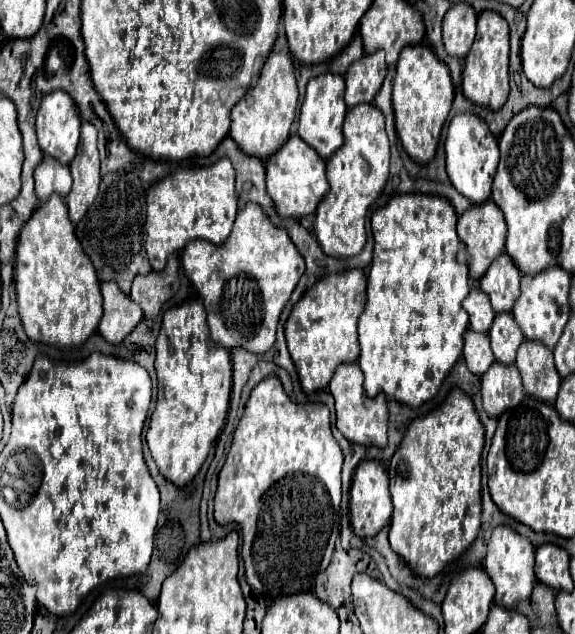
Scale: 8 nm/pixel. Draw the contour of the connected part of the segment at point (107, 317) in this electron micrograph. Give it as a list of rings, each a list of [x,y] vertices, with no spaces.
[[[103,282],[101,294],[103,318],[99,322],[99,332],[107,342],[119,344],[141,322],[143,312],[139,304],[135,304],[127,294],[119,290],[115,282]]]

